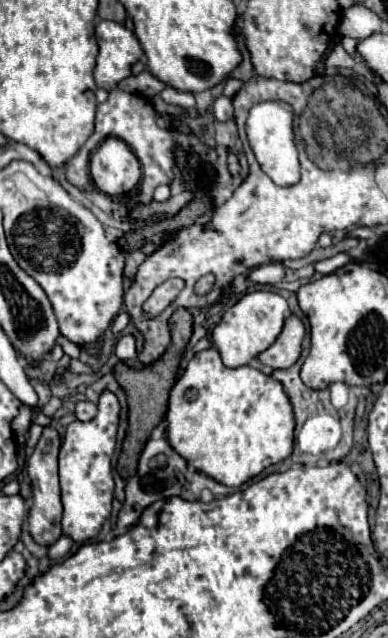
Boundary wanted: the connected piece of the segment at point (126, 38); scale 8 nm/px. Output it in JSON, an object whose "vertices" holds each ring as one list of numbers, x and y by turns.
{"vertices":[[101,20,95,28,99,56,95,66,95,82,103,90,111,90,119,80,131,76,131,66,143,56,139,40,123,24]]}

